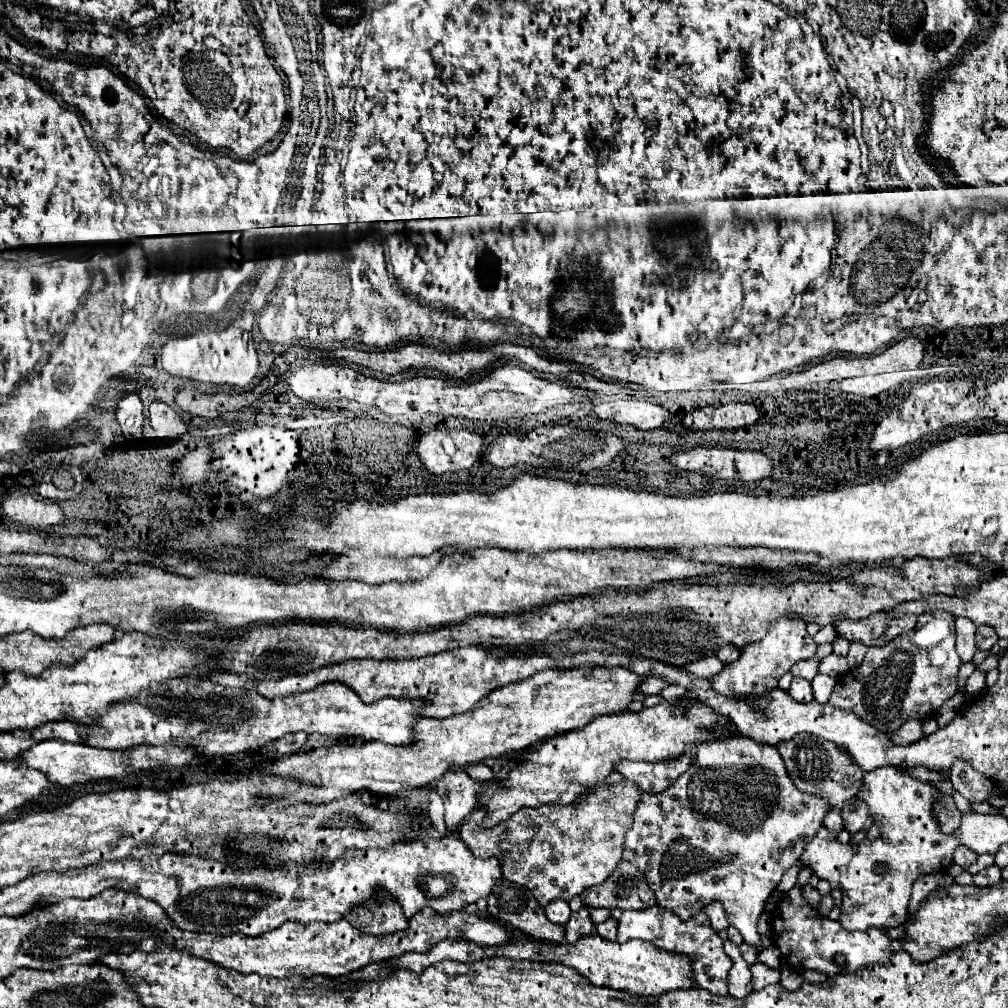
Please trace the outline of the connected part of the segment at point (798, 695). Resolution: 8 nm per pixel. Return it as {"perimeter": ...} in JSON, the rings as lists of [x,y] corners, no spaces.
{"perimeter":[[[793,678],[791,686],[789,686],[789,696],[793,696],[793,700],[797,702],[811,702],[813,700],[813,690],[811,690],[811,682],[803,680],[803,678]]]}

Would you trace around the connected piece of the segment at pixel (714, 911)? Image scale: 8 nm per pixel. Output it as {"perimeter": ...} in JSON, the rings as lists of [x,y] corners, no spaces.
{"perimeter":[[[711,902],[711,904],[705,908],[705,914],[709,916],[709,922],[711,922],[711,926],[713,926],[717,932],[729,926],[727,916],[725,916],[725,910],[723,910],[723,906],[721,906],[719,902]]]}

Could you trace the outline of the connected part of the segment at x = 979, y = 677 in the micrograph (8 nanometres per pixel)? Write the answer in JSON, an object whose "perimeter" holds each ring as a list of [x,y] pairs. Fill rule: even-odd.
{"perimeter":[[[975,670],[975,672],[969,676],[969,680],[967,680],[965,692],[969,692],[969,694],[981,692],[981,690],[985,688],[985,674],[987,674],[987,672],[983,672],[983,670]]]}

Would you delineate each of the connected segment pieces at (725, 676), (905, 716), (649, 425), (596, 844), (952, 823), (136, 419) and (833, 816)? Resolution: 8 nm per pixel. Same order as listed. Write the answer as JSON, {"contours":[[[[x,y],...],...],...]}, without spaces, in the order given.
{"contours":[[[[791,618],[771,620],[769,632],[765,634],[765,638],[753,642],[751,646],[745,646],[741,650],[739,660],[733,662],[733,664],[727,664],[723,668],[723,672],[713,678],[713,688],[719,694],[725,694],[725,696],[733,696],[733,694],[755,694],[755,696],[761,696],[763,692],[767,692],[771,688],[777,688],[777,682],[779,682],[781,674],[789,672],[789,668],[795,662],[815,656],[817,644],[807,634],[805,626],[807,624],[803,620],[791,620]]],[[[927,612],[917,618],[917,628],[885,646],[869,648],[861,668],[837,678],[829,702],[855,712],[883,734],[897,732],[905,720],[931,718],[947,698],[957,692],[961,660],[955,652],[955,618],[949,612]]],[[[611,400],[599,402],[593,406],[593,412],[599,418],[609,418],[619,424],[631,424],[639,430],[661,428],[669,420],[669,412],[657,404],[645,400]]],[[[625,780],[619,784],[595,784],[583,802],[571,802],[567,806],[563,804],[545,804],[543,808],[521,808],[517,814],[513,814],[509,820],[493,826],[493,828],[479,828],[481,814],[475,812],[475,816],[467,816],[461,824],[461,840],[483,858],[495,856],[501,864],[501,872],[507,880],[517,882],[525,888],[529,888],[535,896],[535,900],[541,906],[547,906],[555,898],[571,900],[573,896],[579,896],[583,890],[601,884],[619,864],[621,858],[621,846],[625,840],[627,830],[633,822],[633,810],[639,802],[641,790],[635,788],[633,782]]],[[[941,794],[937,798],[937,802],[933,804],[933,812],[935,812],[935,818],[937,818],[937,822],[939,822],[939,826],[941,826],[941,830],[945,834],[953,834],[957,830],[957,826],[961,822],[962,813],[955,806],[951,796]]],[[[125,394],[115,408],[117,422],[125,438],[141,438],[143,428],[143,406],[137,394]]],[[[831,810],[831,812],[825,816],[825,820],[823,820],[823,826],[825,826],[829,832],[833,832],[833,834],[839,834],[839,832],[843,830],[843,820],[841,820],[841,814],[839,814],[837,810]]]]}

